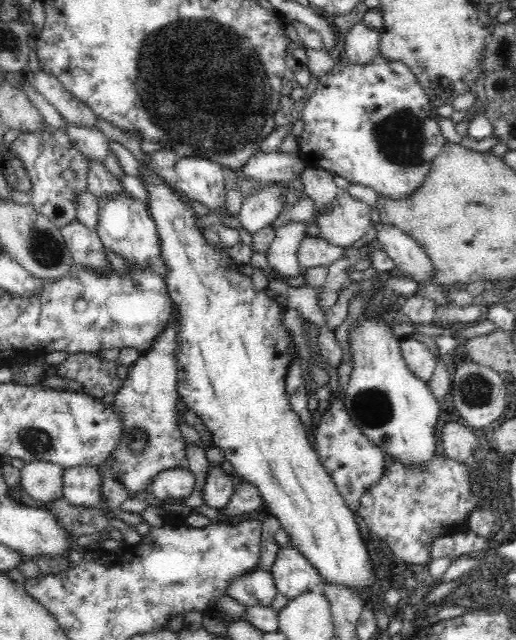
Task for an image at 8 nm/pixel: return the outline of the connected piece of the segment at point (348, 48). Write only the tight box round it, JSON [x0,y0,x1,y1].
[341,22,381,65]

